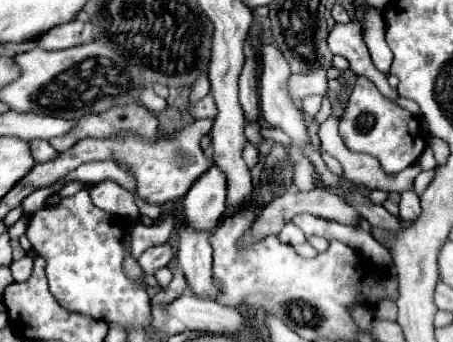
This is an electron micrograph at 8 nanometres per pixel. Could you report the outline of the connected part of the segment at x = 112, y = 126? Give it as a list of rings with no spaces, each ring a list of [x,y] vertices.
[[[126,105],[126,107],[112,107],[110,111],[96,113],[96,115],[84,115],[78,125],[70,131],[70,135],[64,137],[54,137],[50,139],[50,145],[62,153],[70,149],[76,141],[86,139],[86,137],[96,137],[96,139],[106,139],[114,135],[116,131],[122,129],[132,129],[138,131],[142,139],[154,141],[158,133],[158,119],[154,113],[150,113],[142,105]]]

